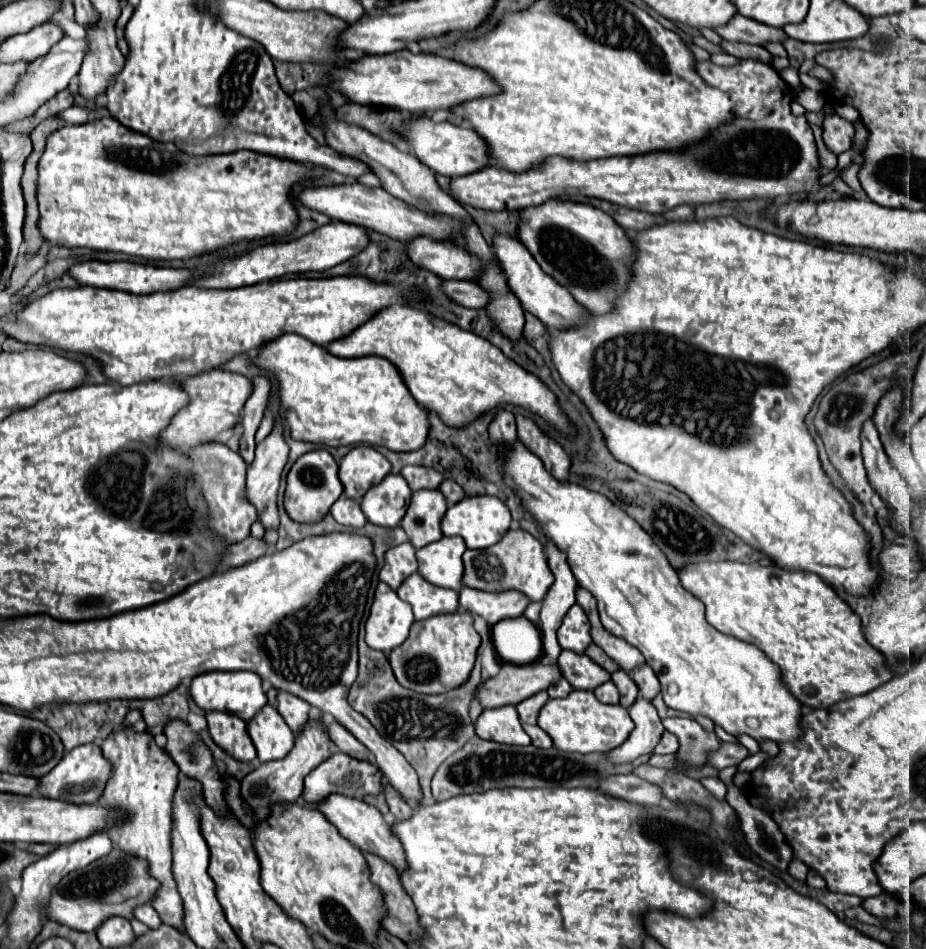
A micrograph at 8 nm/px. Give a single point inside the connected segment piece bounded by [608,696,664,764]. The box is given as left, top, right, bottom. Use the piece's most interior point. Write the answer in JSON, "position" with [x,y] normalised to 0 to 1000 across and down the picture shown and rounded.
{"position":[697,776]}

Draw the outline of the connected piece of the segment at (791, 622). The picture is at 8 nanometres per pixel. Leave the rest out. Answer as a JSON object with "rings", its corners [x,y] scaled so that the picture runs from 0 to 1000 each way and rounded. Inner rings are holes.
{"rings":[[[765,592],[745,594],[739,603],[732,603],[732,607],[737,617],[760,634],[765,658],[780,668],[821,683],[842,702],[849,723],[873,746],[894,746],[911,736],[935,731],[965,712],[957,702],[955,691],[935,674],[929,651],[883,605],[851,603],[840,596],[814,596],[801,592]]]}

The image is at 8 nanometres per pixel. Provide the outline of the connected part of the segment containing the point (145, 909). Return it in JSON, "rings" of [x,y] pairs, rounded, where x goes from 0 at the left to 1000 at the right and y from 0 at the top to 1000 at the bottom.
{"rings":[[[156,953],[156,955],[147,957],[145,965],[147,965],[147,969],[156,972],[160,978],[173,978],[173,974],[175,974],[175,969],[173,969],[171,961],[164,957],[164,953]]]}

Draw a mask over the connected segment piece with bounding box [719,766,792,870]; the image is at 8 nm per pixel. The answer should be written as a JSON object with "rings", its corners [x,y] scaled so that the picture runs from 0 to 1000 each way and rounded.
{"rings":[[[785,808],[776,813],[776,820],[785,827],[786,837],[784,843],[790,847],[790,851],[797,856],[801,875],[806,879],[806,885],[810,894],[827,908],[838,913],[840,917],[849,917],[851,908],[855,906],[855,894],[851,891],[847,879],[842,877],[840,868],[832,862],[827,854],[814,851],[801,832],[793,828],[790,820],[796,813],[796,808]]]}

